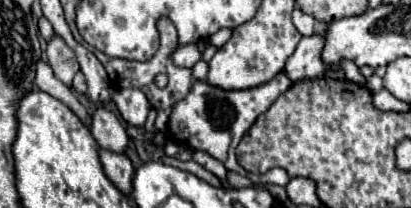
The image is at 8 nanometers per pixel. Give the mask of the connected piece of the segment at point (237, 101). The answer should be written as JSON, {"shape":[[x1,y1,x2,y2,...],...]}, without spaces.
{"shape":[[283,72,277,74,267,84,247,88,247,90,223,90,223,88,217,88,217,86,213,86,209,82,193,80,189,94,183,100,179,100,173,106,171,114,169,114,167,134,169,134,171,140,175,140,179,144,185,144,191,150,207,152,215,160,223,162,227,166,227,170,233,170,233,172,237,172,241,176,247,176,253,182,269,182,269,184,285,186,289,182,289,174,283,168,271,168,269,172,265,172,261,176,249,174,247,170,243,170,237,164,235,148,243,140,245,132,255,124,255,118,259,118,277,100,277,96,283,94,289,86,291,86,291,80]]}

